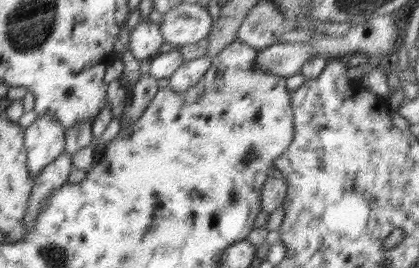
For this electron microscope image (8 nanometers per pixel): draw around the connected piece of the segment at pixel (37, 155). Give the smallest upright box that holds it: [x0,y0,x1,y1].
[24,115,66,175]

